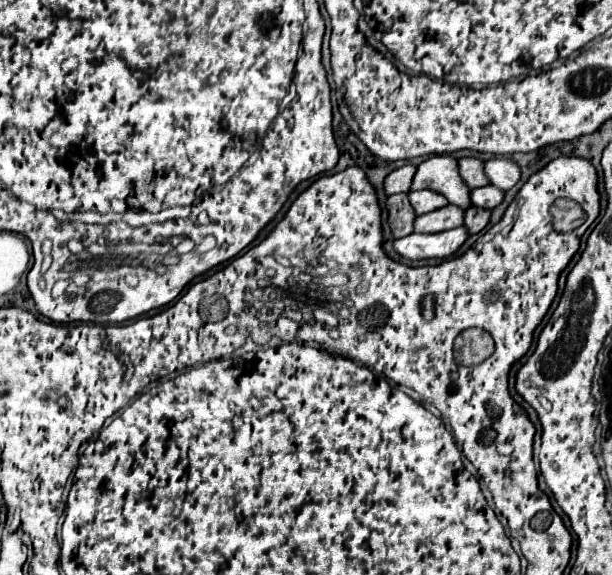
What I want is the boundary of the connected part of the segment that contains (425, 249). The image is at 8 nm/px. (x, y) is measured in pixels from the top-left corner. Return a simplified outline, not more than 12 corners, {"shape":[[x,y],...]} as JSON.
{"shape":[[464,227],[396,239],[406,259],[448,259],[464,241]]}

